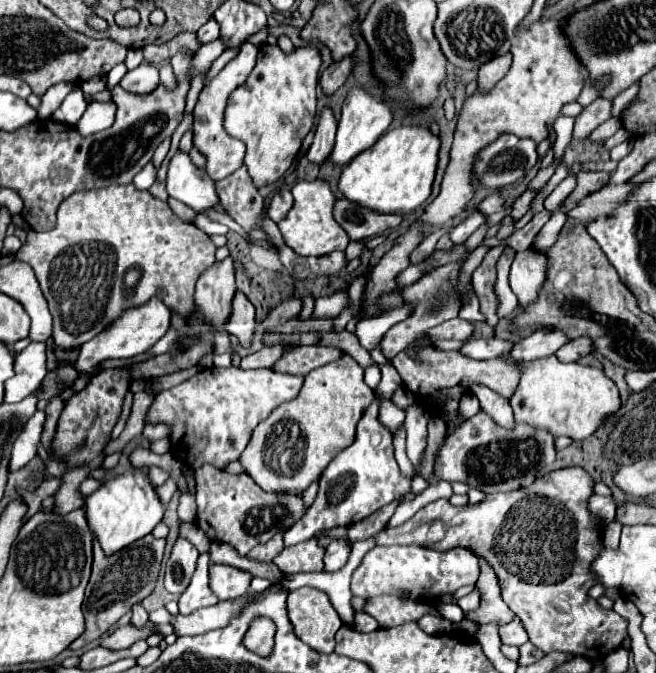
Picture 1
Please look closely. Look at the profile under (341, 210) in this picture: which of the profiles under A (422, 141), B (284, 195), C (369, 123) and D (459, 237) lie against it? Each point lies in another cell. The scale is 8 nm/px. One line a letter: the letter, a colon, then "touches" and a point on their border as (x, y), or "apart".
A: touches (371, 209)
B: apart
C: apart
D: apart

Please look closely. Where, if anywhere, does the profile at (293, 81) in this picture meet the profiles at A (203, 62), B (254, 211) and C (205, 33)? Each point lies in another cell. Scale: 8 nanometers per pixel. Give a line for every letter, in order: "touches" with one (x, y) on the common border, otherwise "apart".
A: apart
B: touches (250, 177)
C: apart

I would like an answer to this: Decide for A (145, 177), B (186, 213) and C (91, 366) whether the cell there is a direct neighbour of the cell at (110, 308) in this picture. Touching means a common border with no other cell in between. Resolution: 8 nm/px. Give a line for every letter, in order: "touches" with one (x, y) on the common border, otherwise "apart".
A: touches (137, 188)
B: touches (176, 214)
C: touches (125, 311)

